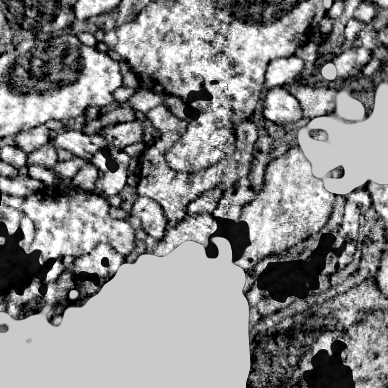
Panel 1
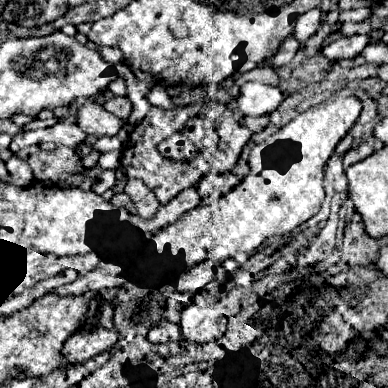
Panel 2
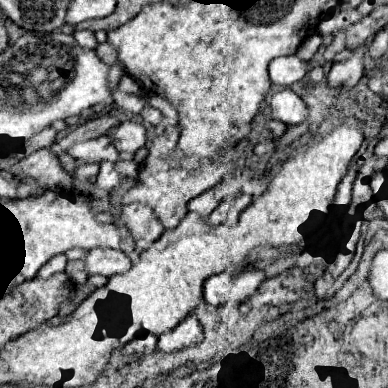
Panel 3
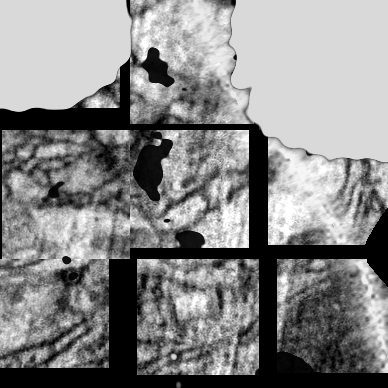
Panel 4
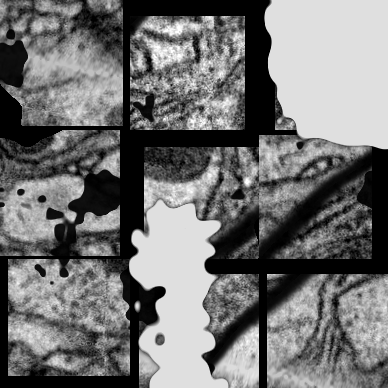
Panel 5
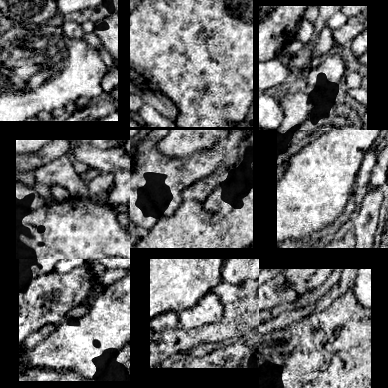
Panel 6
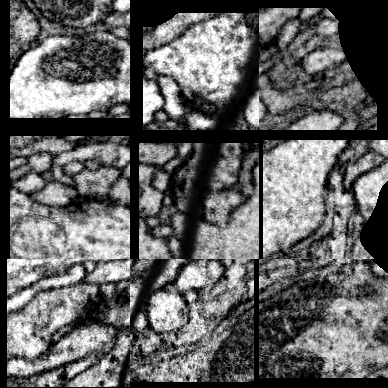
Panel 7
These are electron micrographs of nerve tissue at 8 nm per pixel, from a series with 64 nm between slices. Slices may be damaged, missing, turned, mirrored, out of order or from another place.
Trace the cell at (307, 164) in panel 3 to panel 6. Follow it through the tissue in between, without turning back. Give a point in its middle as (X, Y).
(183, 267)

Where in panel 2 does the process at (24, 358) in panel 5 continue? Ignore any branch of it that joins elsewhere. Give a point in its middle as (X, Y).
(121, 107)

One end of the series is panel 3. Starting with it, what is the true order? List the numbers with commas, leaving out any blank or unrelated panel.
3, 6, 1, 7, 2, 4, 5

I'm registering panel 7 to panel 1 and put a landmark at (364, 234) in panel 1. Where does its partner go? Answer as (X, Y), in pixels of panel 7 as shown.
(355, 241)

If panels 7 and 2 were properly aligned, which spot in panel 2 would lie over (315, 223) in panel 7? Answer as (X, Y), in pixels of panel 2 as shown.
(310, 211)

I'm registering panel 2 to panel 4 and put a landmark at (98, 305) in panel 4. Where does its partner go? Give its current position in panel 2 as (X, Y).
(132, 325)

